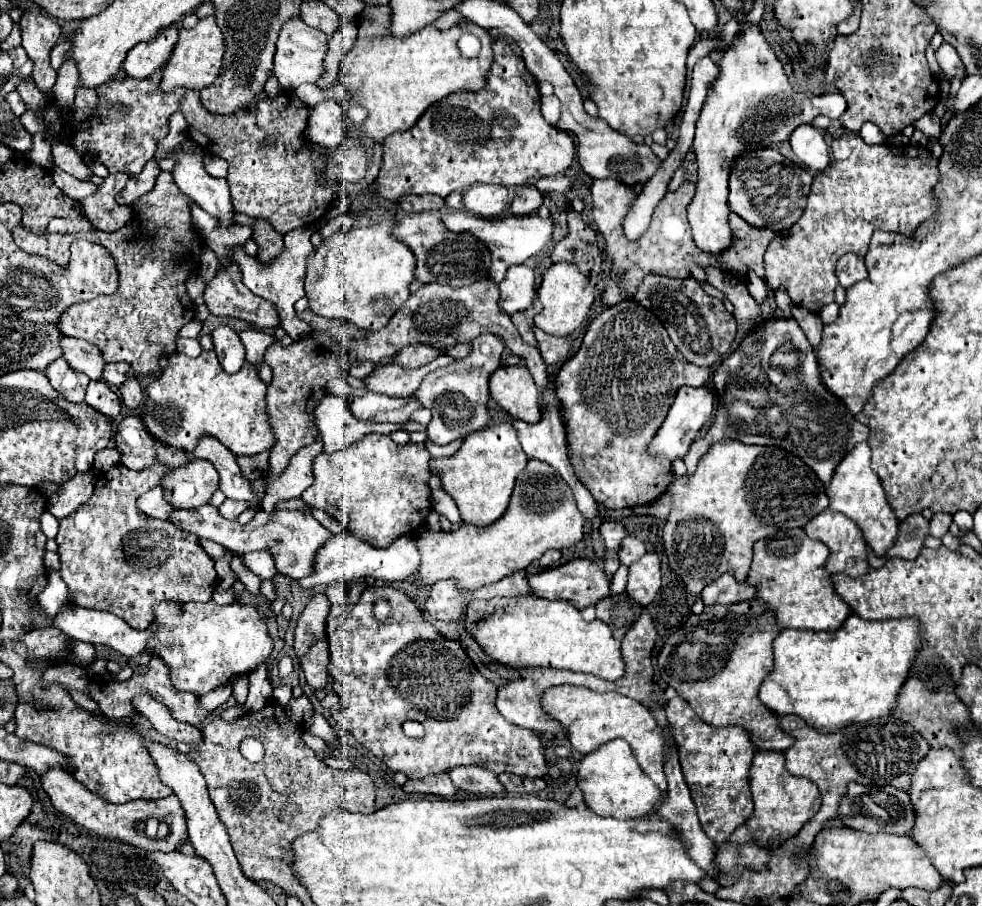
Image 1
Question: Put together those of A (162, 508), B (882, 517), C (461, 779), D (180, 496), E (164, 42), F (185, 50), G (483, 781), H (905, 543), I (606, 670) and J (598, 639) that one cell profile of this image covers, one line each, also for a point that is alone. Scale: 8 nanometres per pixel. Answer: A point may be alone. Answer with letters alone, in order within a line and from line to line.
A
B
C G
D
E
F
H
I J

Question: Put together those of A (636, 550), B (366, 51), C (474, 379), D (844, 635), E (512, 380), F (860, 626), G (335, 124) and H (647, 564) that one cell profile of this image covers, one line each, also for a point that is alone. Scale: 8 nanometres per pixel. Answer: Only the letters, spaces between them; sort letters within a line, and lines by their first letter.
A
B
C
D F
E
G
H

